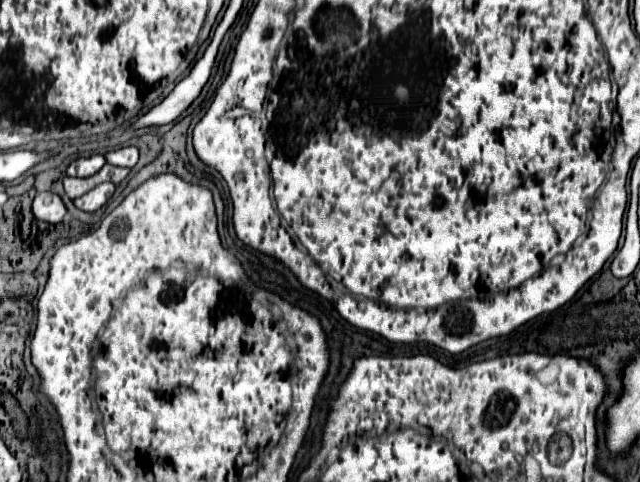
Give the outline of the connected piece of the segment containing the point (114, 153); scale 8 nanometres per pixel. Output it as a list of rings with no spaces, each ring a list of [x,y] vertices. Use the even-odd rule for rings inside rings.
[[[126,146],[126,148],[118,148],[118,150],[110,150],[104,154],[106,162],[112,166],[122,166],[122,168],[132,168],[138,162],[138,148],[134,146]]]

